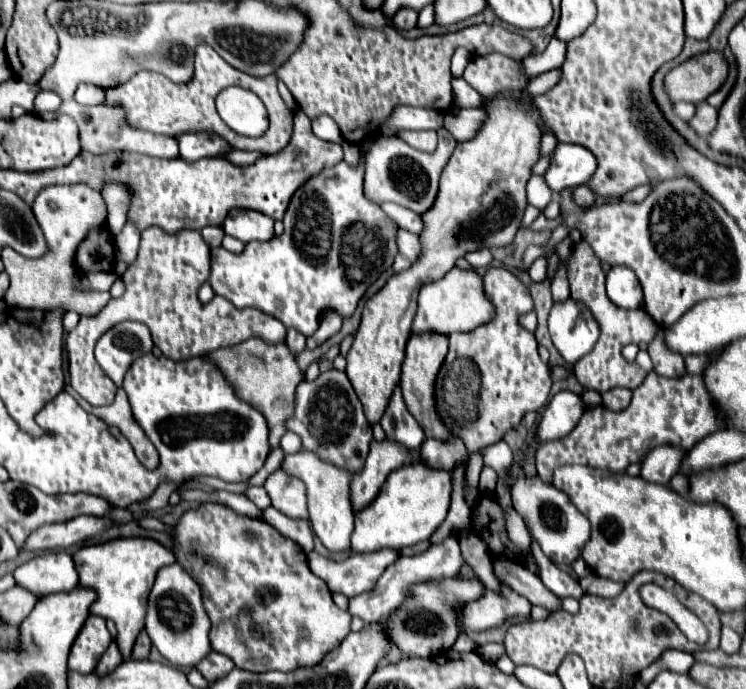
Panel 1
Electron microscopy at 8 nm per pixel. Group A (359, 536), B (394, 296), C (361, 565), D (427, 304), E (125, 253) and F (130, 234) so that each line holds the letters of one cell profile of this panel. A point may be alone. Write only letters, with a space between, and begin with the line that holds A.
A
B
C
D
E F

